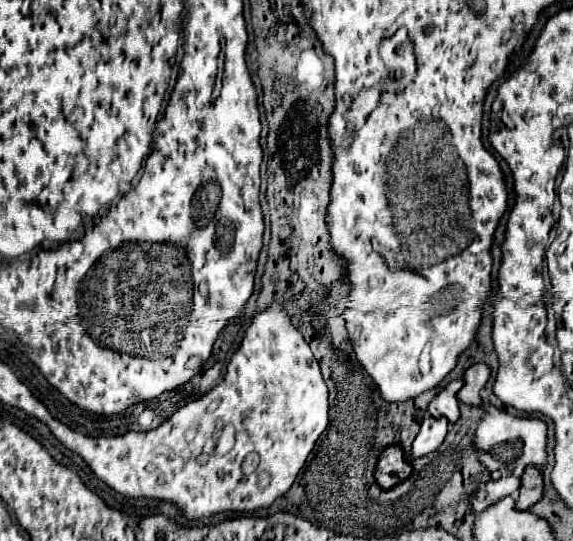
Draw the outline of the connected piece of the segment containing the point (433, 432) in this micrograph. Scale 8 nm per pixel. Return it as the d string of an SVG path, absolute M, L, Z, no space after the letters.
M426 414L426 418L422 420L422 426L420 426L420 432L412 442L412 456L420 458L420 456L426 456L432 450L436 450L442 444L446 432L448 432L446 418L432 418L430 414Z

